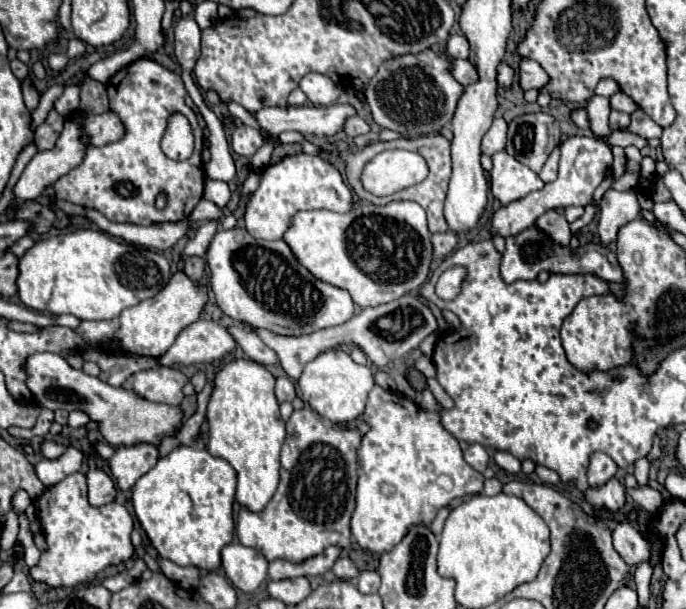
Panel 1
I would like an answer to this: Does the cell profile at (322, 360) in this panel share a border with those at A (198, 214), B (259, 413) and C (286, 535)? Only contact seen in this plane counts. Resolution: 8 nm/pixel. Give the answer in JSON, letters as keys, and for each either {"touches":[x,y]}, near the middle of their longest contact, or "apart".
{"A":"apart","B":"apart","C":{"touches":[318,414]}}

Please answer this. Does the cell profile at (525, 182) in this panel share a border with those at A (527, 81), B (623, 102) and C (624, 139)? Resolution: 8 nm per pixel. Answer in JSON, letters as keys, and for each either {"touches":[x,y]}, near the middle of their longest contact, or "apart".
{"A":"apart","B":"apart","C":"apart"}

